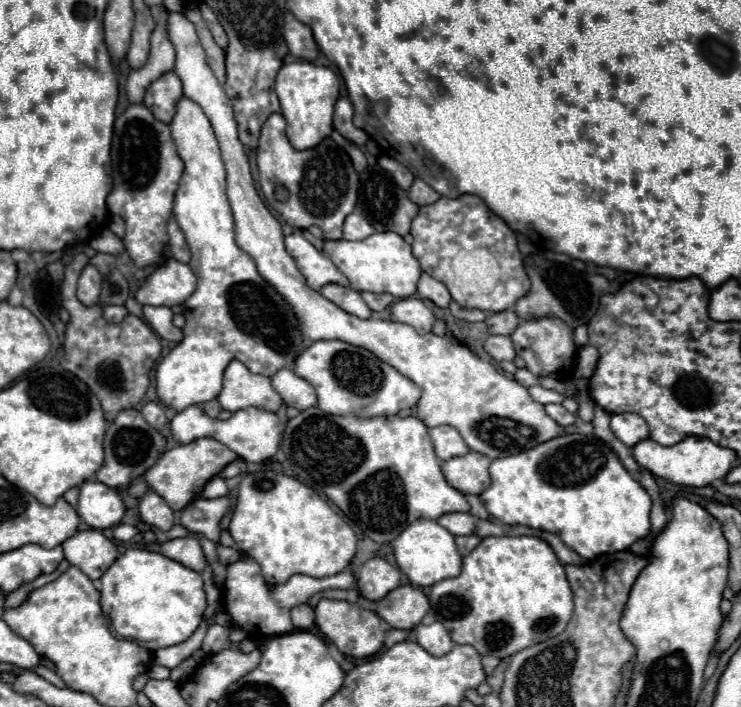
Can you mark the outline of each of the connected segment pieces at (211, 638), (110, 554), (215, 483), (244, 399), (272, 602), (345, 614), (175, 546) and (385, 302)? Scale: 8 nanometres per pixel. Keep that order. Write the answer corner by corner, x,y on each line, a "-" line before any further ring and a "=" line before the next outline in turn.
212,623
212,625
208,627
206,637
204,637
202,649
204,649
208,655
212,655
212,653
216,653
216,651
222,651
222,649
228,647
228,643
230,643
228,633
230,633
230,629
226,629
226,627
218,625
218,623
=
96,529
78,531
66,539
62,547
66,561
82,569
90,579
100,579
118,557
116,545
=
216,475
216,479
210,479
202,491
204,499
216,499
216,497
224,497
224,495
228,495
228,487
220,475
=
232,361
226,367
224,387
218,395
218,401
222,409
232,413
246,407
258,407
276,413
284,403
268,377
248,371
248,367
240,361
=
242,557
227,566
226,581
224,581
224,609
232,617
232,623
246,633
262,633
262,635
282,635
294,629
290,621
288,609
284,609
270,593
264,577
260,573
258,563
250,557
=
320,599
320,603
314,609
316,615
316,627
324,633
326,639
330,639
340,653
350,657
370,657
380,651
384,643
384,623
382,619
368,609
362,609
348,601
334,601
334,599
=
182,537
182,539
172,539
168,543
158,543
148,547
152,551
158,551
178,563
182,563
184,567
192,569
192,571
202,571
206,567
206,557
202,553
202,547
198,543
196,537
=
364,291
362,293
362,299
366,301
366,305
372,309
372,311
376,311
376,313
380,313
380,311
384,311
384,309
388,309
396,299
392,297
392,295
388,295
388,293
382,293
382,295
376,295
376,293
368,293
368,291

